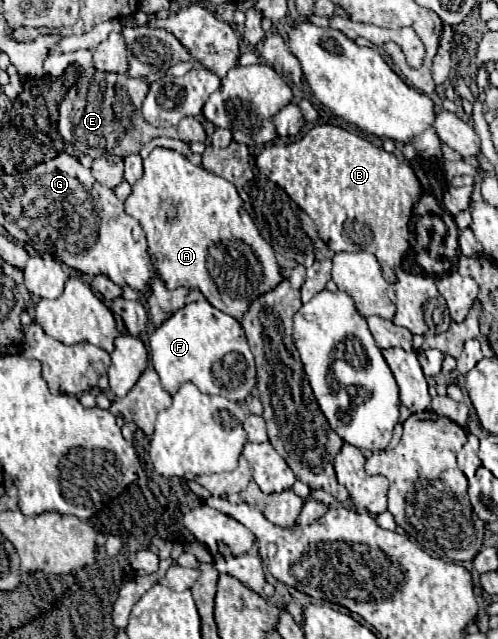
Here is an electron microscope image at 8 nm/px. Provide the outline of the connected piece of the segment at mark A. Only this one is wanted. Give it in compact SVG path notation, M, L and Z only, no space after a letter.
M153 149L143 161L145 173L133 185L133 193L125 201L125 213L135 217L147 233L149 255L155 273L165 281L167 289L189 287L199 289L205 299L223 313L241 319L247 307L263 293L283 281L273 247L259 235L251 215L243 209L243 201L233 183L193 165L187 157L171 149Z

